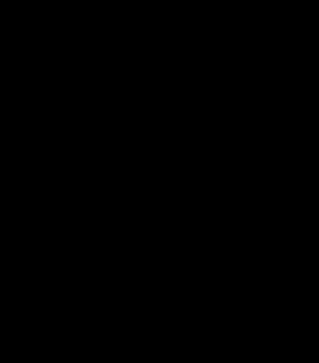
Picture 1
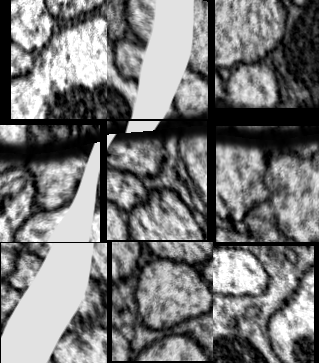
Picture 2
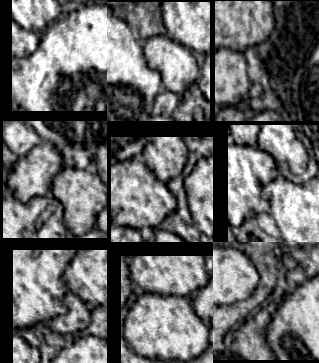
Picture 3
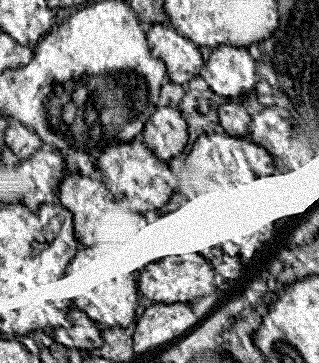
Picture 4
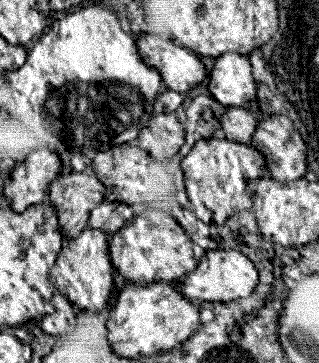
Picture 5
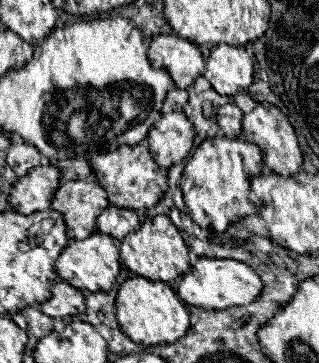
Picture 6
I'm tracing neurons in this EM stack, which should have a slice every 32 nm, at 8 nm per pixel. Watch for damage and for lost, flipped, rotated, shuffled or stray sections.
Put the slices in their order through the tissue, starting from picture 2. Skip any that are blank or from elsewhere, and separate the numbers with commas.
2, 6, 4, 3, 5

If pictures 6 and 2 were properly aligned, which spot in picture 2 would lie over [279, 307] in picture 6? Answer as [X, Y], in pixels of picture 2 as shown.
[286, 302]

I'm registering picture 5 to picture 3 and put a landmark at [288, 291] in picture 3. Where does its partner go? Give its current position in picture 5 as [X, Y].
[289, 287]

